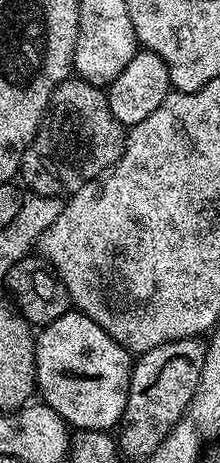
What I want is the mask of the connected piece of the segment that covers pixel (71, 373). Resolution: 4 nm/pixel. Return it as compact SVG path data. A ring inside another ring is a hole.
M69 309L36 335L36 386L41 400L76 431L111 432L124 416L134 359L102 325Z

